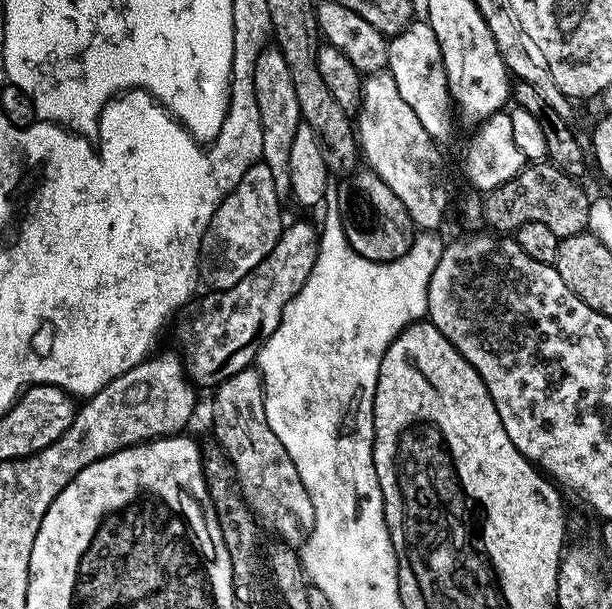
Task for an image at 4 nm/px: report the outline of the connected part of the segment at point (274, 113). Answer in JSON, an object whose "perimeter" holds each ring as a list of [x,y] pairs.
{"perimeter":[[[266,47],[259,54],[255,64],[255,102],[259,106],[259,122],[263,126],[263,150],[261,160],[271,166],[271,178],[275,178],[278,193],[289,192],[289,163],[291,162],[291,141],[295,130],[302,124],[299,98],[295,98],[295,85],[291,82],[291,70],[283,62],[283,54],[276,47]]]}

